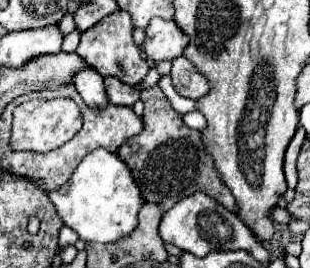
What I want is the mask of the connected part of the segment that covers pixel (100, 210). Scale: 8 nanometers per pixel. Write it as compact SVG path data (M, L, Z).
M95 149L83 157L69 183L57 191L45 191L43 181L31 181L39 191L49 195L59 217L65 225L79 233L79 239L85 243L113 243L137 229L137 215L143 207L141 191L129 171L129 167L119 159L117 153Z

